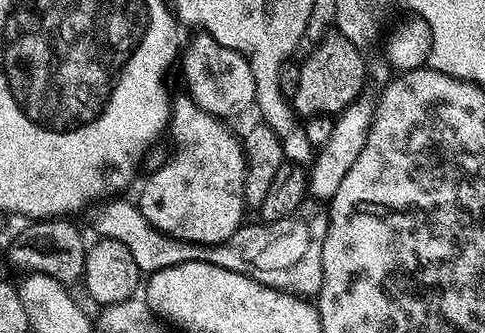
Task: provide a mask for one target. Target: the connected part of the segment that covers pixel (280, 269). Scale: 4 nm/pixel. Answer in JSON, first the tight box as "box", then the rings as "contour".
{"box":[96,199,328,295],"contour":[[[114,199],[103,204],[100,214],[96,217],[97,234],[100,237],[118,239],[118,243],[123,243],[130,250],[130,256],[134,263],[138,263],[141,274],[151,275],[162,271],[166,267],[178,267],[178,263],[214,263],[214,267],[226,267],[226,271],[238,271],[238,275],[246,275],[263,285],[269,285],[275,289],[282,289],[297,295],[316,295],[322,287],[322,243],[326,239],[328,230],[328,210],[321,202],[315,199],[306,199],[294,211],[294,215],[286,215],[286,219],[277,221],[265,221],[263,223],[245,223],[240,226],[230,239],[226,239],[217,245],[203,245],[193,241],[183,241],[177,237],[172,237],[168,233],[163,233],[161,229],[156,229],[142,215],[139,204],[124,199]]]}

